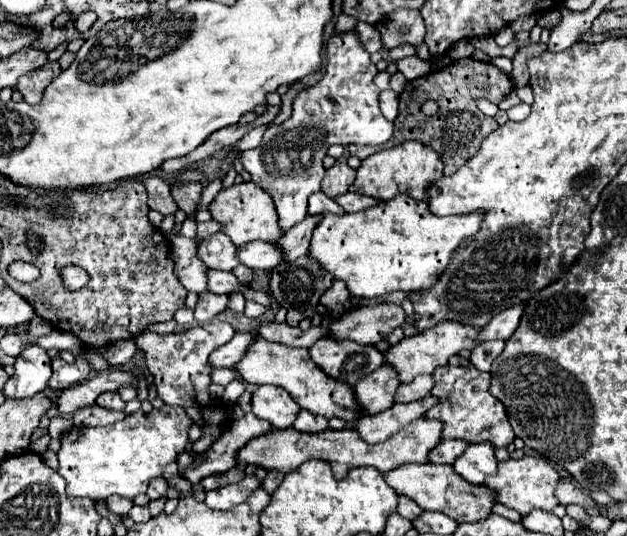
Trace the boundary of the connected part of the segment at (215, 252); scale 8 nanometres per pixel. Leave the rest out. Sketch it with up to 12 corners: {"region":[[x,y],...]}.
{"region":[[225,233],[201,241],[197,257],[207,269],[231,271],[237,247]]}

